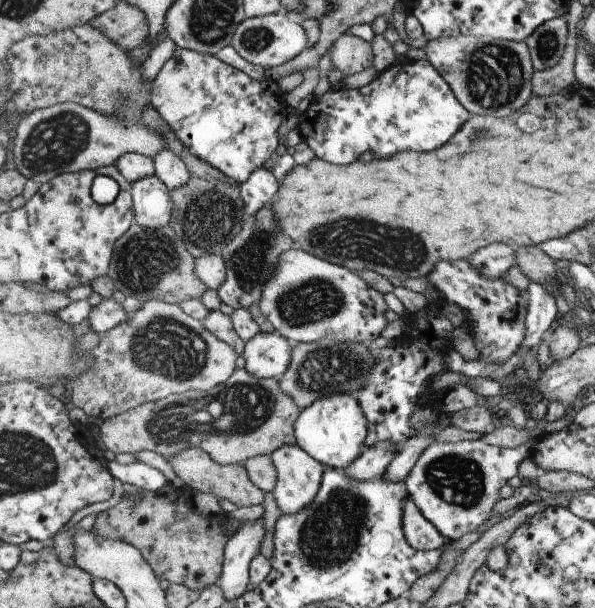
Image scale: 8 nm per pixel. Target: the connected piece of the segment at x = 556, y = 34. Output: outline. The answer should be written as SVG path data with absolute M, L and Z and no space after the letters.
M564 16L556 17L544 23L526 39L531 48L532 63L535 70L542 71L556 67L562 61L566 43L568 43L568 23Z

